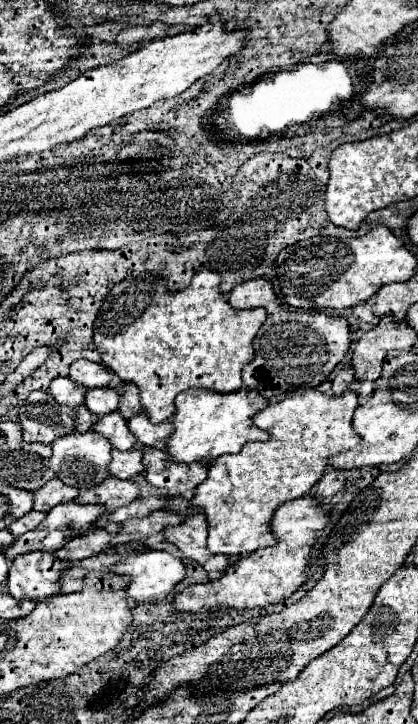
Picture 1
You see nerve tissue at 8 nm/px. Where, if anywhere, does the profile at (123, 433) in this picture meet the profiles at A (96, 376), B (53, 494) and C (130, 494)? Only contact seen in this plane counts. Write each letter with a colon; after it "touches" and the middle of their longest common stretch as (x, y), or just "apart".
A: apart
B: apart
C: apart

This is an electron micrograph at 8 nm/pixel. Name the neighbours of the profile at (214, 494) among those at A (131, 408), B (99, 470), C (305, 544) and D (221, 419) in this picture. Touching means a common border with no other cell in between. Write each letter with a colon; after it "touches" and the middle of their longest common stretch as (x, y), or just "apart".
A: apart
B: apart
C: touches (271, 527)
D: touches (251, 441)

